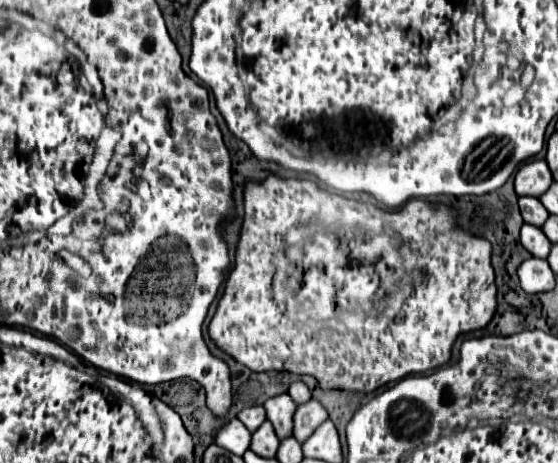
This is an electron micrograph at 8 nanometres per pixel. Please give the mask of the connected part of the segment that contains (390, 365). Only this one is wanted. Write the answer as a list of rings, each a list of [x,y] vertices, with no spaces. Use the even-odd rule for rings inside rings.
[[[309,173],[300,174],[302,177],[308,179],[279,179],[279,177],[271,175],[271,177],[267,177],[263,183],[247,183],[247,185],[245,185],[245,221],[243,221],[243,229],[241,229],[241,241],[239,241],[239,247],[237,247],[235,267],[233,267],[233,271],[231,271],[229,277],[227,277],[225,293],[223,293],[223,297],[221,297],[219,305],[217,305],[217,313],[215,313],[215,317],[211,319],[211,323],[209,323],[209,335],[211,335],[211,339],[213,339],[223,351],[227,351],[235,361],[243,363],[245,367],[249,367],[249,369],[253,369],[253,371],[269,371],[269,369],[273,369],[273,371],[293,371],[293,373],[297,373],[297,375],[313,375],[313,377],[319,381],[319,385],[321,385],[323,389],[347,389],[347,391],[363,391],[363,393],[369,393],[369,391],[375,391],[377,387],[383,387],[383,385],[389,383],[389,381],[399,381],[399,379],[403,379],[403,377],[409,375],[409,373],[423,373],[423,371],[435,369],[435,367],[439,367],[439,365],[445,365],[445,363],[449,361],[449,357],[451,357],[451,345],[455,343],[455,339],[457,339],[459,333],[467,333],[467,331],[473,331],[473,329],[481,329],[481,327],[485,327],[485,325],[491,321],[491,317],[493,317],[493,313],[495,313],[495,307],[497,307],[497,303],[495,303],[495,293],[497,293],[497,289],[495,289],[495,273],[493,273],[493,267],[491,267],[491,245],[489,245],[489,241],[485,241],[485,239],[481,239],[481,237],[473,237],[473,235],[465,233],[465,231],[455,229],[453,211],[451,211],[451,209],[441,207],[441,205],[429,205],[429,203],[425,203],[425,201],[413,199],[413,201],[408,201],[398,210],[385,211],[375,207],[375,205],[359,203],[360,193],[341,193],[341,191],[337,191],[337,189],[327,187],[325,183],[321,183],[315,175],[309,175]],[[306,180],[317,180],[318,185],[314,183],[313,185],[315,185],[317,189],[325,191],[329,199],[331,199],[331,197],[333,197],[333,199],[331,199],[331,205],[327,205],[327,201],[325,201],[325,205],[321,207],[321,211],[319,211],[311,221],[307,221],[305,225],[299,225],[299,227],[291,227],[291,229],[297,228],[303,232],[305,238],[304,245],[297,245],[294,240],[292,243],[289,243],[284,239],[287,231],[291,229],[289,229],[289,221],[281,221],[281,205],[289,205],[289,201],[293,201],[293,197],[297,197],[297,193],[301,193],[301,181]],[[381,217],[383,217],[383,221],[387,221],[387,229],[390,235],[399,241],[395,241],[395,239],[391,239],[391,237],[387,237],[387,235],[381,235],[381,233],[385,231]],[[399,242],[402,245],[409,244],[412,248],[419,251],[419,271],[425,275],[423,281],[413,279],[409,273],[405,275],[405,269],[403,269],[403,265],[401,265],[401,257],[399,257],[399,251],[397,251]],[[281,257],[285,259],[288,258],[293,264],[298,265],[301,271],[300,276],[294,276],[288,281],[286,280],[285,273],[277,276],[274,262],[276,258]],[[345,267],[351,269],[351,275],[345,273]],[[383,281],[401,281],[401,289],[395,289],[395,285],[393,285],[393,289],[385,289],[385,283],[383,283]],[[345,299],[347,299],[347,305],[353,307],[353,313],[363,313],[363,317],[365,317],[365,313],[369,313],[369,305],[373,305],[375,301],[377,301],[377,307],[383,307],[381,315],[377,315],[377,317],[369,315],[369,317],[357,321],[357,323],[363,323],[363,325],[365,325],[365,327],[363,327],[363,331],[365,331],[363,337],[359,337],[359,331],[357,331],[357,329],[349,329],[349,327],[345,325]],[[367,323],[377,323],[377,343],[373,343],[373,345],[369,343],[367,331],[371,331],[371,327],[369,327]]]

